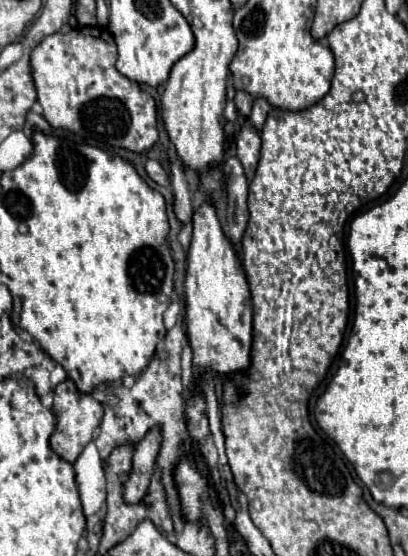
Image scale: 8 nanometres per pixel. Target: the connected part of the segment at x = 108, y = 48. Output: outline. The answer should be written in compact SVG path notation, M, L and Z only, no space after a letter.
M75 27L69 33L53 33L45 37L31 55L33 81L37 87L37 99L43 107L43 117L53 125L71 131L83 143L93 143L101 149L125 147L135 153L143 153L157 141L157 105L155 99L141 89L137 81L127 79L115 69L117 45L107 27Z

